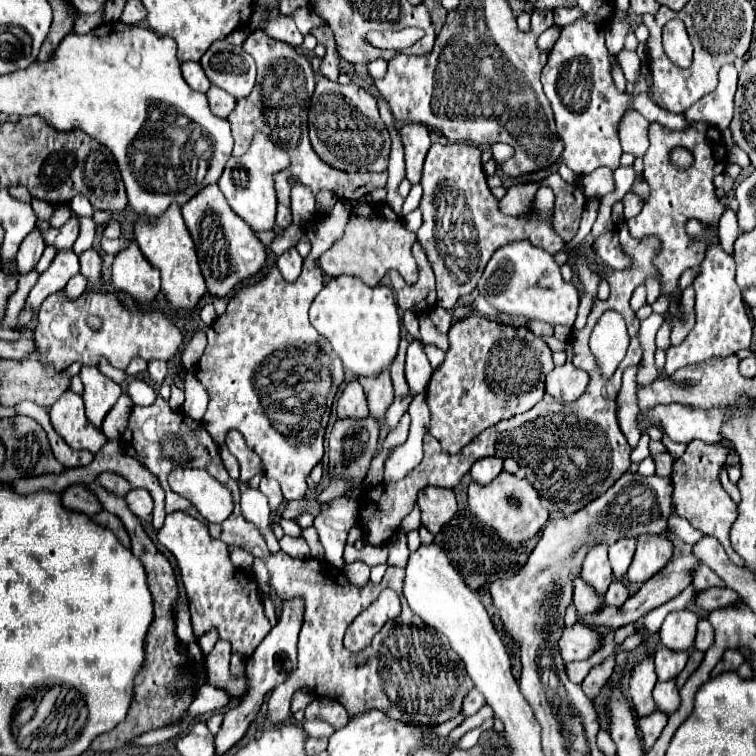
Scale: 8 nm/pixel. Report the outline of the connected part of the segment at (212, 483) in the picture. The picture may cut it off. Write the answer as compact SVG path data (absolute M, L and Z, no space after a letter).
M172 469L168 485L188 499L208 523L222 523L234 511L232 493L204 469Z

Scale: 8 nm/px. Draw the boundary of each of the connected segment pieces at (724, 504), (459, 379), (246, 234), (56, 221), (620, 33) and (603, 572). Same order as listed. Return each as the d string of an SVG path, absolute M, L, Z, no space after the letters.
M692 441L686 445L686 453L672 463L672 487L674 487L674 507L676 513L690 521L692 527L704 531L706 535L716 537L724 551L728 553L728 559L734 565L744 567L742 557L732 549L730 545L730 527L738 517L738 505L730 499L730 495L720 485L720 469L726 465L726 457L730 453L730 447L724 443L708 445L702 441Z
M470 315L466 319L456 321L450 327L448 337L450 337L450 349L446 353L446 359L432 373L432 379L426 389L426 403L432 417L428 431L440 441L444 451L458 453L484 429L532 409L544 397L544 379L548 371L552 371L554 363L550 347L530 329L502 325L478 315Z
M206 185L194 199L182 205L182 217L194 239L202 275L206 279L208 291L214 297L226 297L234 285L258 273L266 263L266 249L256 239L254 231L230 209L218 185Z
M58 205L54 215L50 217L50 227L62 227L70 219L70 207L68 205Z
M614 19L614 21L610 23L610 27L606 29L606 47L608 47L610 53L618 55L618 53L622 51L622 47L624 47L624 37L626 37L626 31L628 31L628 29L630 29L630 19L624 19L624 21Z
M604 543L594 545L586 553L586 559L582 563L582 575L586 583L590 583L592 587L596 587L596 591L600 591L600 595L606 593L608 585L612 583L612 569L608 563L608 545Z

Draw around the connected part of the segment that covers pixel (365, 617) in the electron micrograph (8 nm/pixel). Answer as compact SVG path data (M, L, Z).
M384 589L380 597L350 623L344 635L344 647L348 651L364 649L370 645L372 635L376 635L384 623L396 619L396 615L400 615L400 597L392 589Z

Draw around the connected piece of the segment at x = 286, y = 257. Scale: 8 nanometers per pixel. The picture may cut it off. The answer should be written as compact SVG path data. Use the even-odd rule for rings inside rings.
M292 247L288 249L286 253L282 253L278 257L278 269L282 273L282 277L288 281L288 283L294 283L302 271L302 257L298 255L298 251Z

